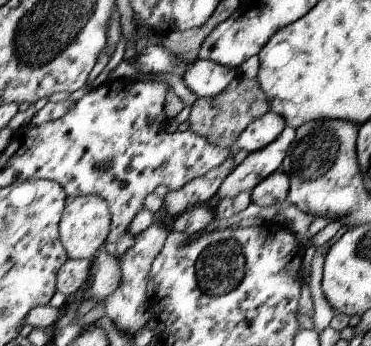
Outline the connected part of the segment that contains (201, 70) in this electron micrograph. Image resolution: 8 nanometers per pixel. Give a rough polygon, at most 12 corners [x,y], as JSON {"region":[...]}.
{"region":[[198,58],[183,79],[194,96],[222,94],[234,68]]}

